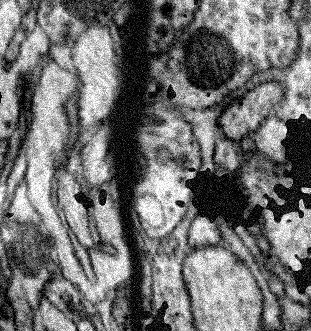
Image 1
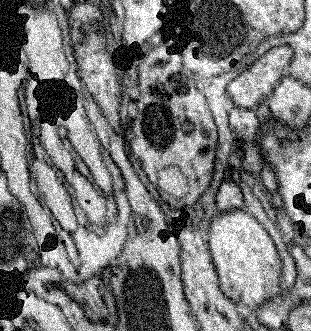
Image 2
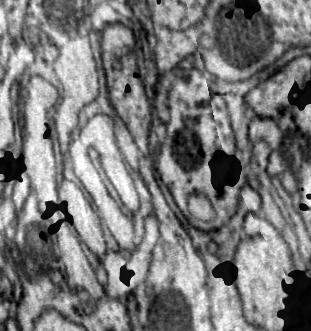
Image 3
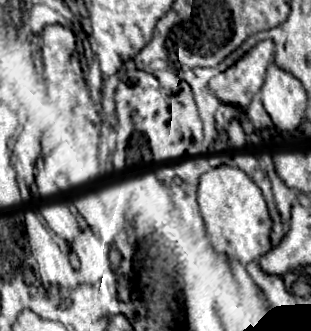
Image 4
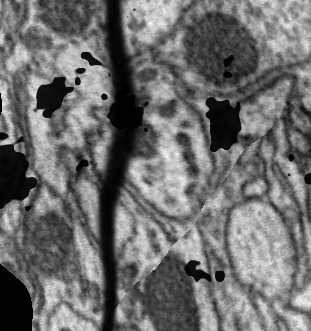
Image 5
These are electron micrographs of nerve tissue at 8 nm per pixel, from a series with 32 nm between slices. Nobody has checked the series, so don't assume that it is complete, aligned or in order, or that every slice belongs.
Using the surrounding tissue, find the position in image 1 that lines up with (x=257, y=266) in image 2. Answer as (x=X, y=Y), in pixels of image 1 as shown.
(x=234, y=301)

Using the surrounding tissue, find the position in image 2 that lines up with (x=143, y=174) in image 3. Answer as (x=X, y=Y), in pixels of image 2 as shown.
(x=114, y=149)

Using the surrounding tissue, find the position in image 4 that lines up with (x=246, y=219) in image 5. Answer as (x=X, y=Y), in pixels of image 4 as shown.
(x=214, y=182)

